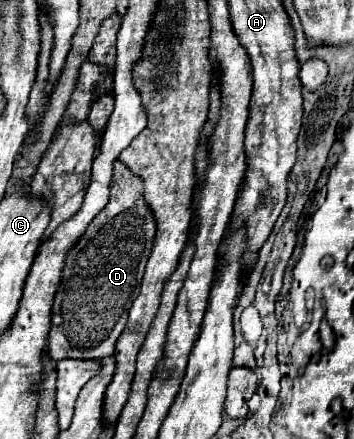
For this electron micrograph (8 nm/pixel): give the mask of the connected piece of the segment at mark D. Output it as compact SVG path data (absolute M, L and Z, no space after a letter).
M123 162L113 164L113 180L109 184L109 204L101 210L81 236L77 244L67 252L63 276L55 294L53 304L53 318L51 318L51 332L49 332L49 356L53 360L63 358L105 358L111 356L115 350L115 342L125 328L127 312L137 298L141 278L145 272L145 256L149 258L153 236L155 236L155 218L143 200L143 180L135 176Z

